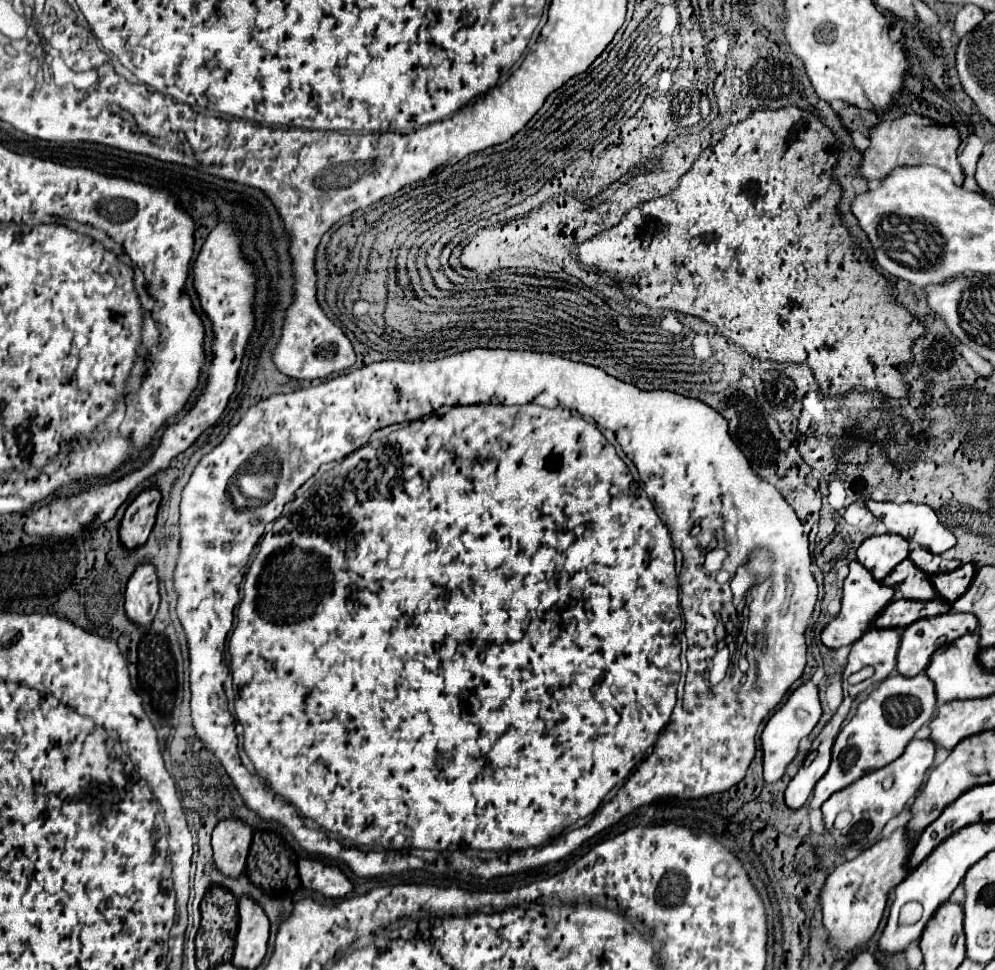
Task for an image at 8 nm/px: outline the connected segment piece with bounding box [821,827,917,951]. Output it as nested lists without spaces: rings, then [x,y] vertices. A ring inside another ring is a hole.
[[[899,827],[891,837],[879,839],[859,857],[843,863],[829,875],[821,891],[821,907],[823,907],[823,925],[829,933],[831,947],[835,947],[837,951],[849,951],[857,949],[859,945],[871,939],[883,917],[889,891],[897,887],[903,879],[907,879],[907,875],[911,873],[907,863],[915,843],[917,839],[911,841],[907,829]]]

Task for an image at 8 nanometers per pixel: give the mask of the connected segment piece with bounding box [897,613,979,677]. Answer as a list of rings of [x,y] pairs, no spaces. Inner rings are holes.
[[[945,613],[945,615],[937,615],[931,619],[919,619],[915,623],[911,623],[909,627],[903,629],[901,635],[901,645],[899,645],[899,655],[897,655],[897,671],[905,677],[911,675],[919,675],[921,671],[927,669],[931,655],[945,643],[953,643],[955,639],[973,633],[979,627],[979,621],[973,613]]]

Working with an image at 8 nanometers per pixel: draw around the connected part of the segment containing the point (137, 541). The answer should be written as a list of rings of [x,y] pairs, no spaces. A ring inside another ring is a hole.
[[[149,487],[141,491],[129,503],[119,529],[121,541],[127,545],[127,549],[135,549],[147,541],[151,527],[155,525],[159,503],[161,503],[161,491],[157,487]]]

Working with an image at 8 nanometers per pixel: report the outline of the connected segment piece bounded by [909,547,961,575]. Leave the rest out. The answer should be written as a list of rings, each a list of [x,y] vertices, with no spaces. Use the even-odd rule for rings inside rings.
[[[917,547],[909,553],[909,559],[919,565],[919,569],[923,569],[927,575],[937,575],[937,573],[947,573],[953,571],[961,565],[961,561],[947,561],[941,555],[935,555],[923,547]]]

